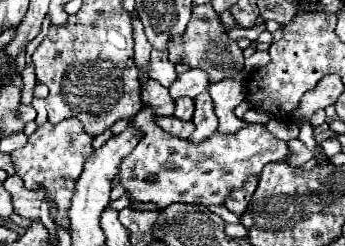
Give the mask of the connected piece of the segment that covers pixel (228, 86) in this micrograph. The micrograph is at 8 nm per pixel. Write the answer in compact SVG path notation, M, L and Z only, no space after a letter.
M239 72L235 76L209 84L209 94L215 102L215 114L219 118L219 132L223 132L223 134L233 134L235 130L239 132L241 128L247 126L234 114L234 109L247 97L244 73Z

